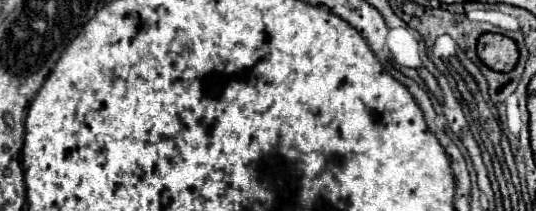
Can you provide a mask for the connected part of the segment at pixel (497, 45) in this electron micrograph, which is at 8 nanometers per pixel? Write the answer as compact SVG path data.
M481 34L477 40L479 60L495 72L511 72L517 64L517 44L503 34Z

